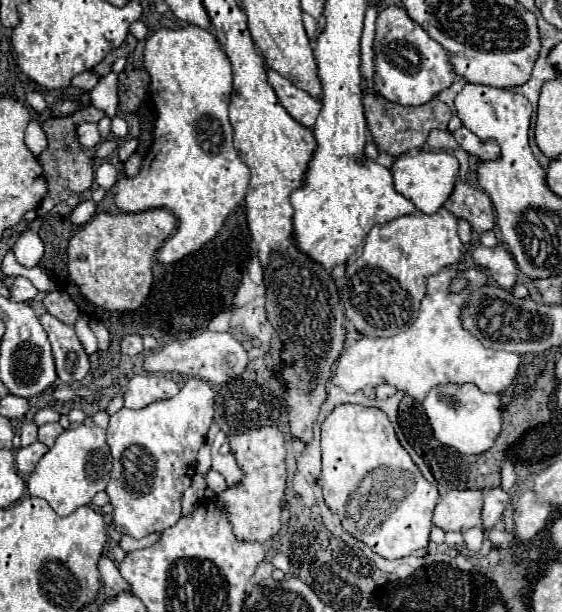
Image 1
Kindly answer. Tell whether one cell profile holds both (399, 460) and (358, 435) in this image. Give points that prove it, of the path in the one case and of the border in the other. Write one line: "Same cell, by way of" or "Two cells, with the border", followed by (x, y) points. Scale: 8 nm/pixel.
Same cell, by way of (379, 449)

